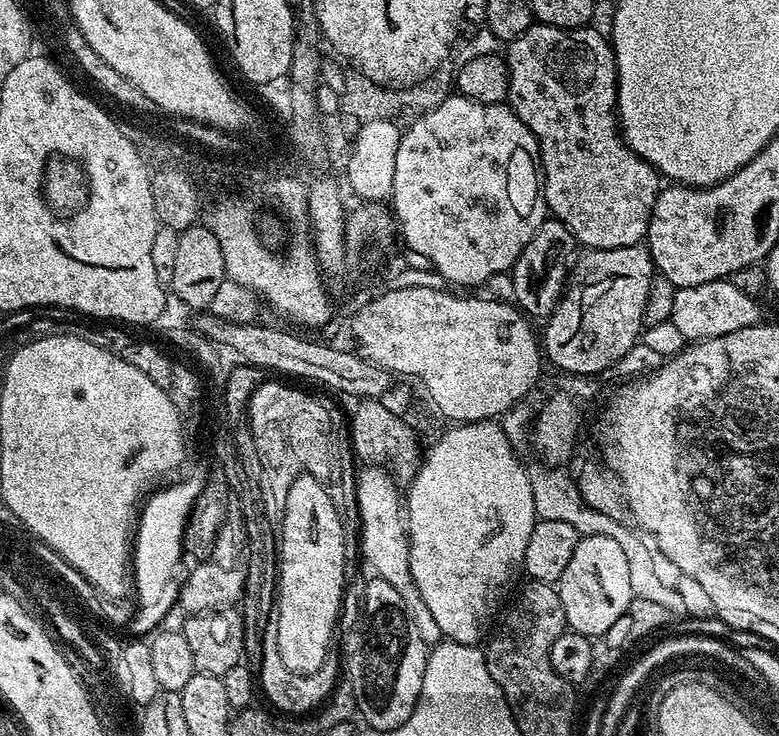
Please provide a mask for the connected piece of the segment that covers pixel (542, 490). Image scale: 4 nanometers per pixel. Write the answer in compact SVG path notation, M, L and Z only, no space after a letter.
M544 466L548 468L532 468L532 493L536 503L536 515L542 520L557 520L558 522L570 522L579 536L605 536L614 538L618 546L622 546L622 554L626 554L626 562L630 562L630 590L633 597L653 601L658 605L666 606L676 618L687 617L685 603L676 589L675 583L666 581L660 577L660 568L656 565L657 553L653 545L635 527L627 528L623 519L608 516L604 512L595 512L580 494L578 494L576 481L570 475L560 469L560 466Z

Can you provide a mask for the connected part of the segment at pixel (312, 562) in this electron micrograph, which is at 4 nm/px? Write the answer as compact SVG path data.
M300 474L300 477L288 488L288 493L284 496L284 516L282 512L282 534L280 535L280 575L278 577L278 611L274 616L274 627L278 638L278 651L282 653L282 662L289 670L294 670L294 674L314 674L322 662L330 655L328 648L332 644L332 635L336 632L336 619L340 616L340 603L344 600L344 535L342 534L342 522L338 518L338 510L334 510L332 501L333 493L327 488L323 488L314 477L307 474Z

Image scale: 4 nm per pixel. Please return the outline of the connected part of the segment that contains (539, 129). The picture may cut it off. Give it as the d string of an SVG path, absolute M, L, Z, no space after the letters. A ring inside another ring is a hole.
M534 22L516 40L507 45L506 59L508 62L508 99L513 112L527 128L531 130L536 139L538 149L538 164L542 169L542 191L547 211L555 219L560 220L571 230L572 235L584 248L621 248L634 246L647 237L650 218L654 210L656 196L662 187L662 177L655 168L644 161L638 154L634 154L624 143L618 127L616 115L616 59L612 53L609 37L600 32L595 32L592 26L583 28L555 28L549 24Z

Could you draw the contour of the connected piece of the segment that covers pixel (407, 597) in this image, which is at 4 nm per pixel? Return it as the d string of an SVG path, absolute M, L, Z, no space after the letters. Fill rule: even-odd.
M368 466L368 469L360 476L360 481L354 484L356 490L355 500L358 502L360 511L360 554L365 565L373 568L375 575L381 580L390 582L398 594L402 594L402 602L408 610L408 615L412 617L412 625L418 630L422 642L426 646L435 646L441 643L442 637L438 630L438 622L434 622L434 614L426 610L426 602L422 602L422 594L410 574L410 550L408 549L408 533L406 531L406 516L402 511L402 496L396 493L397 483L383 467Z

